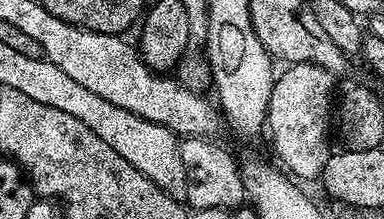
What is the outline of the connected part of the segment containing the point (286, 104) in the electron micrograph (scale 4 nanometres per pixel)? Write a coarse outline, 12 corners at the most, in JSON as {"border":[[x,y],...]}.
{"border":[[278,74],[266,132],[292,178],[322,178],[336,78]]}

